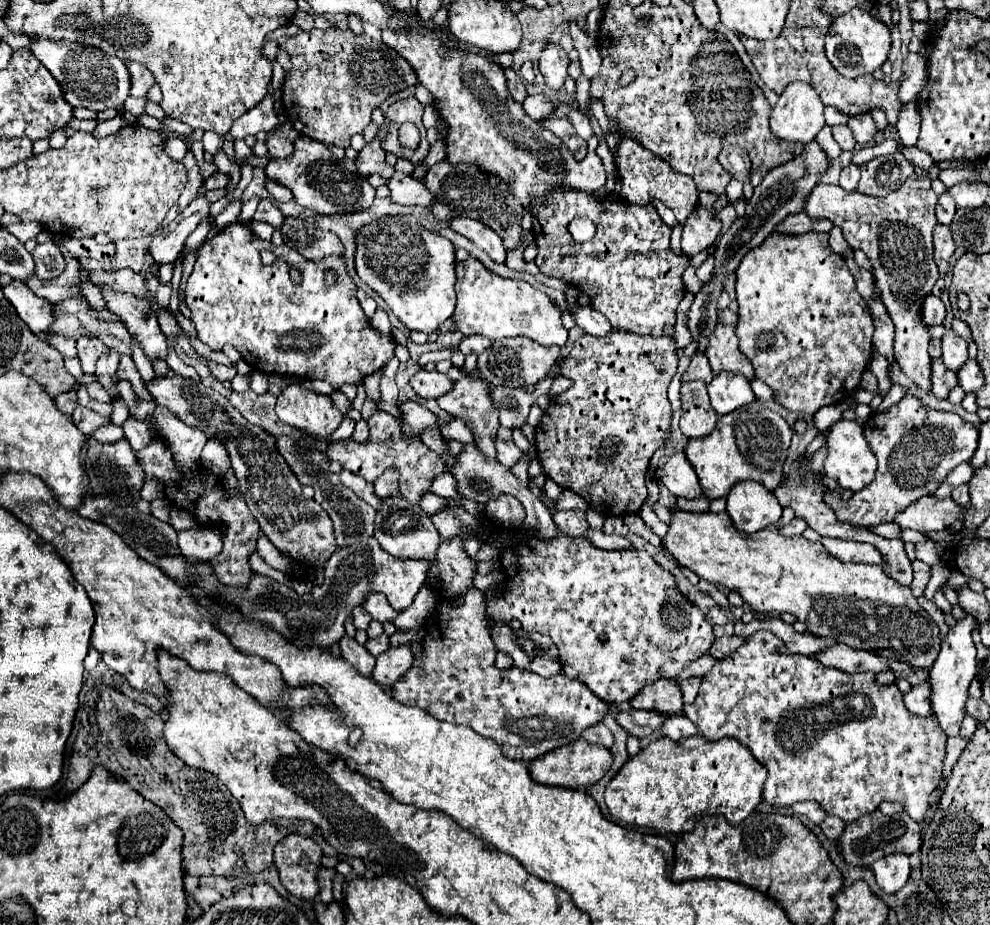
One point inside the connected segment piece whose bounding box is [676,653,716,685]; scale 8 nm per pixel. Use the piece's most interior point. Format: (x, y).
(701, 666)

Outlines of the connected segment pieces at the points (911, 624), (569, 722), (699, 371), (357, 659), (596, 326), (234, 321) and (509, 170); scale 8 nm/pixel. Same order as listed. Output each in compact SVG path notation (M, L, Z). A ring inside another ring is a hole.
M676 507L670 509L672 519L666 537L662 537L664 549L678 561L678 565L690 569L710 583L722 583L730 591L742 595L742 599L762 613L792 613L802 621L812 635L830 637L836 641L856 639L860 643L870 643L870 649L888 661L902 661L910 667L930 669L940 651L938 625L930 615L920 609L916 597L908 587L892 581L884 575L880 565L864 563L842 563L834 559L824 545L806 541L804 537L784 537L776 527L762 529L754 535L744 535L736 531L730 517L722 513L686 513Z
M468 587L468 591L456 597L438 599L438 605L434 613L428 617L428 621L424 623L424 629L426 629L426 635L422 639L422 657L414 659L412 667L392 685L390 695L404 705L414 705L424 709L438 721L472 727L482 737L494 739L502 747L508 759L530 763L532 759L538 759L540 755L556 747L568 745L580 739L584 729L600 723L610 709L610 705L598 699L592 691L588 691L584 683L580 683L578 679L568 679L564 673L544 679L520 667L498 669L494 665L496 647L492 643L488 621L486 621L484 595L476 587ZM532 719L540 719L540 721L550 719L550 721L556 721L558 725L530 725Z
M698 353L698 355L694 355L694 357L692 357L690 367L688 367L688 371L684 373L682 381L694 381L694 379L702 379L702 381L710 383L710 381L712 381L712 377L714 377L714 375L712 375L712 371L710 371L710 365L708 365L706 355L704 355L704 353Z
M344 635L338 645L340 645L342 657L344 657L348 663L352 663L362 675L366 675L366 677L372 675L372 669L374 669L376 659L366 651L366 647L362 647L356 639L352 639L352 637L348 637L348 635Z
M572 285L564 291L564 295L566 295L568 311L580 329L584 329L588 335L594 335L594 337L602 337L602 335L608 335L612 331L612 325L608 323L608 319L604 315L600 315L590 305L584 307L578 303L578 293Z
M232 223L224 227L198 249L194 271L186 283L184 303L192 313L190 319L202 343L206 343L212 351L222 351L224 345L232 345L240 351L242 359L254 371L262 371L266 375L324 379L334 389L338 389L342 383L360 383L366 375L382 369L382 365L394 355L396 347L392 337L386 339L370 327L370 321L364 317L356 299L356 285L352 283L340 255L330 255L320 261L308 261L292 251L288 245L274 247L270 241L262 241L250 231L250 227L242 223ZM262 249L270 249L276 255L274 265L262 265ZM290 263L300 269L304 279L302 285L294 285L290 281ZM328 269L332 269L338 277L334 285L326 285L324 281L324 271Z
M408 27L408 31L402 33L382 31L382 41L414 67L420 83L436 97L434 107L448 123L446 159L450 163L476 163L484 171L508 181L526 209L530 209L534 197L540 197L554 187L590 193L604 187L606 171L602 159L596 153L588 153L584 161L576 161L556 135L530 119L524 113L524 107L510 97L502 67L482 55L446 49L432 33L420 31L420 27Z

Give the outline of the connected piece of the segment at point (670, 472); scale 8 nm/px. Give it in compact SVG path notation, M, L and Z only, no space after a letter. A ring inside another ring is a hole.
M678 451L668 457L660 471L660 481L668 487L668 491L674 497L686 497L686 499L696 499L702 495L698 477L694 473L694 467L686 459L684 451Z

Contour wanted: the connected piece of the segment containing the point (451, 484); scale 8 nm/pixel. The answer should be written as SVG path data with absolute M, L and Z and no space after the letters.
M446 471L442 475L438 475L432 485L430 485L430 491L434 495L440 495L440 497L446 497L446 499L458 499L458 491L456 491L456 481L452 479L452 475Z

